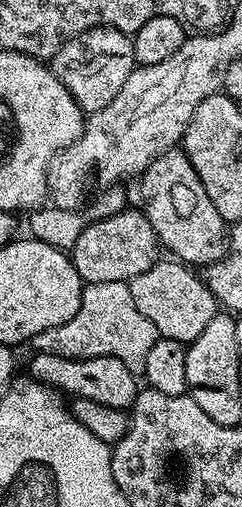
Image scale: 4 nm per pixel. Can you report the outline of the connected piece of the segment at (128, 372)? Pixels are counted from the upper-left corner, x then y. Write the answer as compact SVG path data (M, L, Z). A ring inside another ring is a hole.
M37 352L34 355L33 372L38 381L70 397L90 400L108 408L128 409L137 399L139 385L134 369L114 356L100 356L90 360L72 360L66 356L52 356L49 352Z

